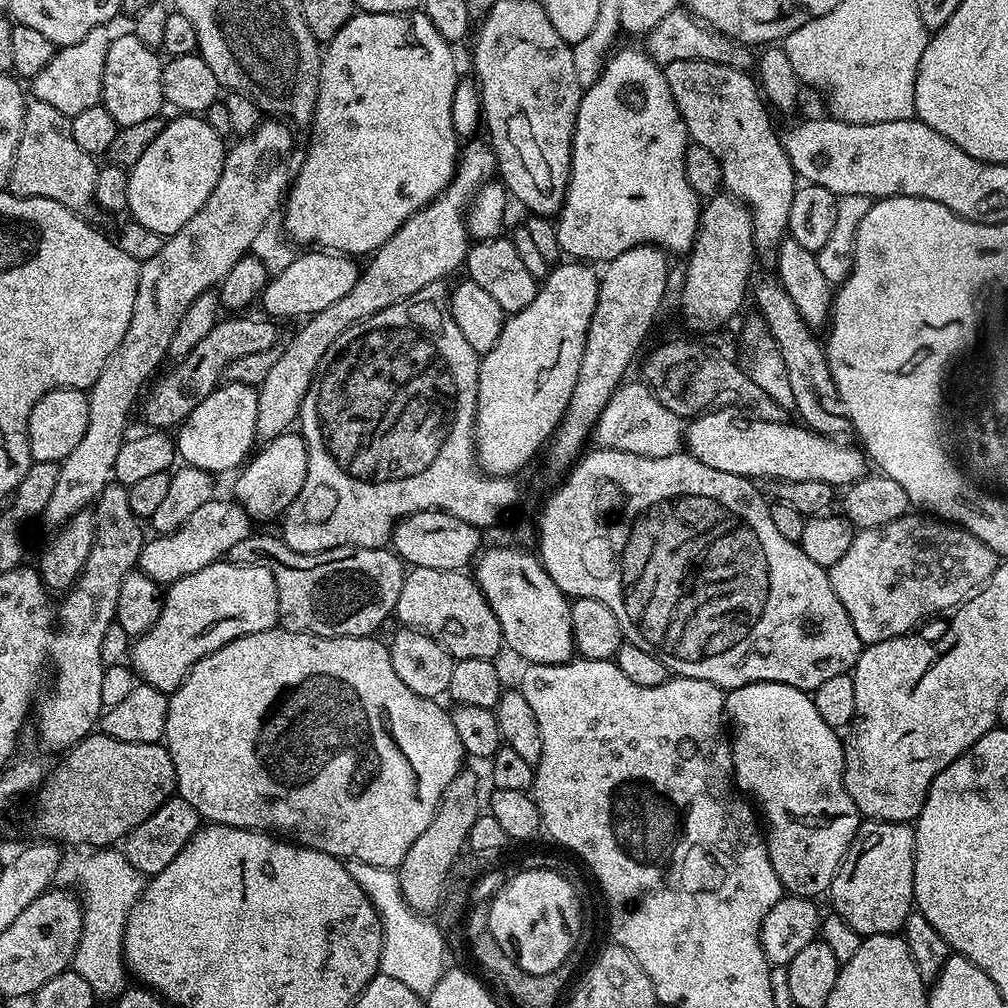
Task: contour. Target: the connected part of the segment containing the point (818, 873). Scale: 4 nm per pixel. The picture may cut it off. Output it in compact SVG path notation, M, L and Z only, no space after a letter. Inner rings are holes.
M754 682L741 688L733 688L724 697L724 711L730 717L730 728L736 731L736 737L731 737L732 746L732 770L734 773L734 784L741 793L747 794L755 803L760 803L759 811L762 813L763 823L766 825L766 843L768 846L768 857L778 874L780 883L793 896L806 896L809 898L820 898L820 895L827 893L832 886L832 879L836 876L836 871L840 868L840 863L844 861L844 856L848 853L848 847L852 844L852 839L856 837L856 831L860 829L862 817L854 806L850 794L844 788L844 749L845 745L839 740L837 729L826 726L822 718L818 715L818 710L814 706L811 695L795 688L786 686L778 682Z

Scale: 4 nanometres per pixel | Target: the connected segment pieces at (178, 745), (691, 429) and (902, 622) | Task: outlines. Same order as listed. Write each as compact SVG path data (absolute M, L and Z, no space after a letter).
M283 630L246 634L214 650L188 671L188 677L171 693L168 701L163 743L174 762L176 792L190 802L194 810L198 810L201 821L235 828L255 828L257 832L275 834L305 848L337 858L351 858L358 864L393 870L399 867L410 846L434 818L443 791L462 771L460 763L466 760L466 753L460 744L458 730L454 730L449 709L439 708L435 699L414 694L414 690L394 674L389 645L376 639L380 638L375 635L311 636L305 632Z
M709 410L689 419L686 424L688 455L726 474L749 478L769 476L772 482L817 480L833 486L847 486L866 474L865 453L855 443L832 440L799 423L758 422L747 418L735 420L731 415L735 416L728 410Z
M909 514L898 518L894 522L886 522L886 526L857 531L850 542L850 550L846 550L846 554L842 554L842 558L838 558L838 562L834 562L834 566L828 569L828 577L830 578L830 586L834 586L834 594L838 594L838 602L842 602L842 606L846 606L846 614L858 634L861 645L867 646L878 642L886 642L890 638L907 636L915 629L912 627L915 624L922 623L927 616L936 616L939 612L948 614L959 608L960 605L967 602L971 596L975 596L987 584L988 579L994 574L997 563L996 552L990 550L990 546L986 546L978 538L974 538L974 534L970 534L964 528L957 528L955 524L937 520L927 514Z

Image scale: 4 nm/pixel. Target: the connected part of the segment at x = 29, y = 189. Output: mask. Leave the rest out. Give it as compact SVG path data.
M33 99L31 103L24 109L24 121L22 122L22 134L18 138L18 146L14 154L14 162L12 163L12 173L8 176L6 185L7 191L14 196L41 196L42 198L50 198L54 202L58 202L62 206L72 209L73 212L81 214L87 213L87 208L90 209L94 204L94 182L96 181L97 161L87 152L82 150L82 146L78 146L78 142L74 142L74 130L72 129L72 121L66 114L62 114L62 110L54 110L54 106L49 106L46 102L38 99Z

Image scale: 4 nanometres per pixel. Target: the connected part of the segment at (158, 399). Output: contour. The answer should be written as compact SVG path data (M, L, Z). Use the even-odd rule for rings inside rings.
M236 314L228 318L232 320L227 318L217 320L214 330L210 330L210 334L202 338L202 342L198 342L182 359L175 361L172 367L176 368L170 369L164 377L161 375L151 385L152 393L150 388L147 395L143 397L142 408L144 404L144 416L152 423L149 425L153 429L172 430L183 424L184 419L194 410L194 406L198 406L202 398L209 396L218 387L226 366L230 366L234 358L246 358L246 354L270 352L277 347L276 328L272 325L275 323L271 319L251 320L244 315L248 314Z

